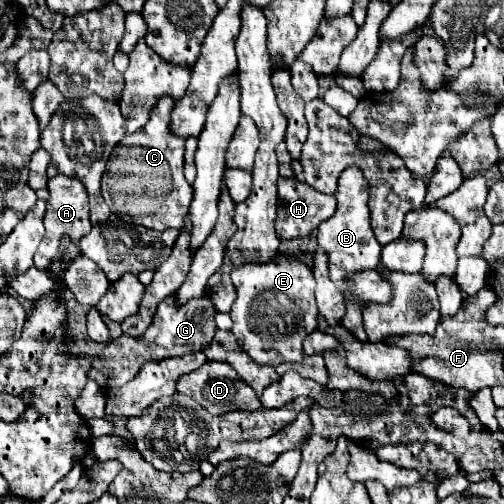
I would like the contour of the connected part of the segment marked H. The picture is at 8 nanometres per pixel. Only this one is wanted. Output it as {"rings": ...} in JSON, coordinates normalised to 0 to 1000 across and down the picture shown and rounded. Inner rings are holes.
{"rings":[[[552,353],[552,444],[548,460],[556,476],[579,476],[591,468],[619,464],[635,440],[651,437],[667,421],[667,393],[659,385],[631,381],[615,373],[607,361],[595,361],[587,353]]]}

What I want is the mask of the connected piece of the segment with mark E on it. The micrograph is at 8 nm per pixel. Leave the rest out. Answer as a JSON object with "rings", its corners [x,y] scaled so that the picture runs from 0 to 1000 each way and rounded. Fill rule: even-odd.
{"rings":[[[548,504],[544,516],[524,524],[480,524],[456,544],[456,556],[468,575],[456,627],[472,687],[508,722],[524,726],[599,714],[599,675],[623,659],[631,643],[619,532],[583,508]]]}

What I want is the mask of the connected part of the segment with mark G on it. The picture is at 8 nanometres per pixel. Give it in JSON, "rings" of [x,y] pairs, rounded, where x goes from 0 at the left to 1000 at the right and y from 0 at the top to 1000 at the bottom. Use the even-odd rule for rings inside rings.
{"rings":[[[405,587],[401,595],[381,595],[369,603],[369,611],[345,611],[345,591],[329,591],[313,603],[313,615],[306,623],[302,643],[278,669],[262,669],[242,663],[238,671],[226,671],[210,683],[198,706],[183,714],[183,726],[175,734],[175,750],[190,754],[202,770],[226,770],[258,758],[278,726],[294,714],[325,714],[325,710],[349,710],[365,702],[393,698],[401,687],[417,683],[429,643],[425,643],[425,607],[417,603],[417,591]]]}

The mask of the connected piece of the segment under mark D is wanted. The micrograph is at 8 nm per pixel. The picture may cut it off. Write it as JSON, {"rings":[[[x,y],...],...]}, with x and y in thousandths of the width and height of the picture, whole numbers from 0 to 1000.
{"rings":[[[409,718],[389,738],[357,746],[349,774],[353,774],[353,782],[369,782],[369,786],[385,790],[397,806],[405,806],[425,825],[440,825],[440,821],[464,817],[464,813],[508,813],[520,806],[512,786],[504,782],[504,774],[492,762],[484,762],[476,754],[476,746],[452,722],[440,722],[440,718]]]}

